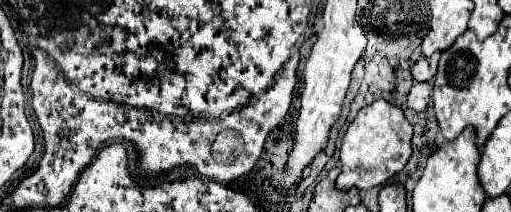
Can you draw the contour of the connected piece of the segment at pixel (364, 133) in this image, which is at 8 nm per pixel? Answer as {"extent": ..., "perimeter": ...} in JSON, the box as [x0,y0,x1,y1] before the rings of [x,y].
{"extent":[336,100,412,190],"perimeter":[[[376,100],[368,106],[362,106],[342,138],[340,148],[342,172],[336,178],[336,188],[348,190],[356,186],[358,190],[368,190],[386,184],[388,178],[392,178],[406,166],[412,154],[410,140],[412,140],[412,126],[404,118],[404,112],[400,108],[392,106],[386,100]]]}

